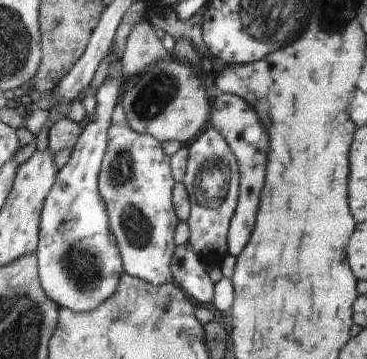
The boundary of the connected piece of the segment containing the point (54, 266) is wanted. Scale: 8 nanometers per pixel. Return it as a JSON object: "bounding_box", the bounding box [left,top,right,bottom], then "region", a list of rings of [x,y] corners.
{"bounding_box":[38,74,126,312],"region":[[[123,74],[119,78],[109,76],[98,88],[95,117],[85,124],[85,132],[74,148],[71,160],[60,170],[42,215],[38,255],[43,286],[62,308],[71,308],[75,312],[93,312],[101,308],[118,292],[126,273],[126,263],[111,228],[110,210],[107,210],[101,190],[103,162],[110,145],[110,128],[121,100],[123,82]]]}

